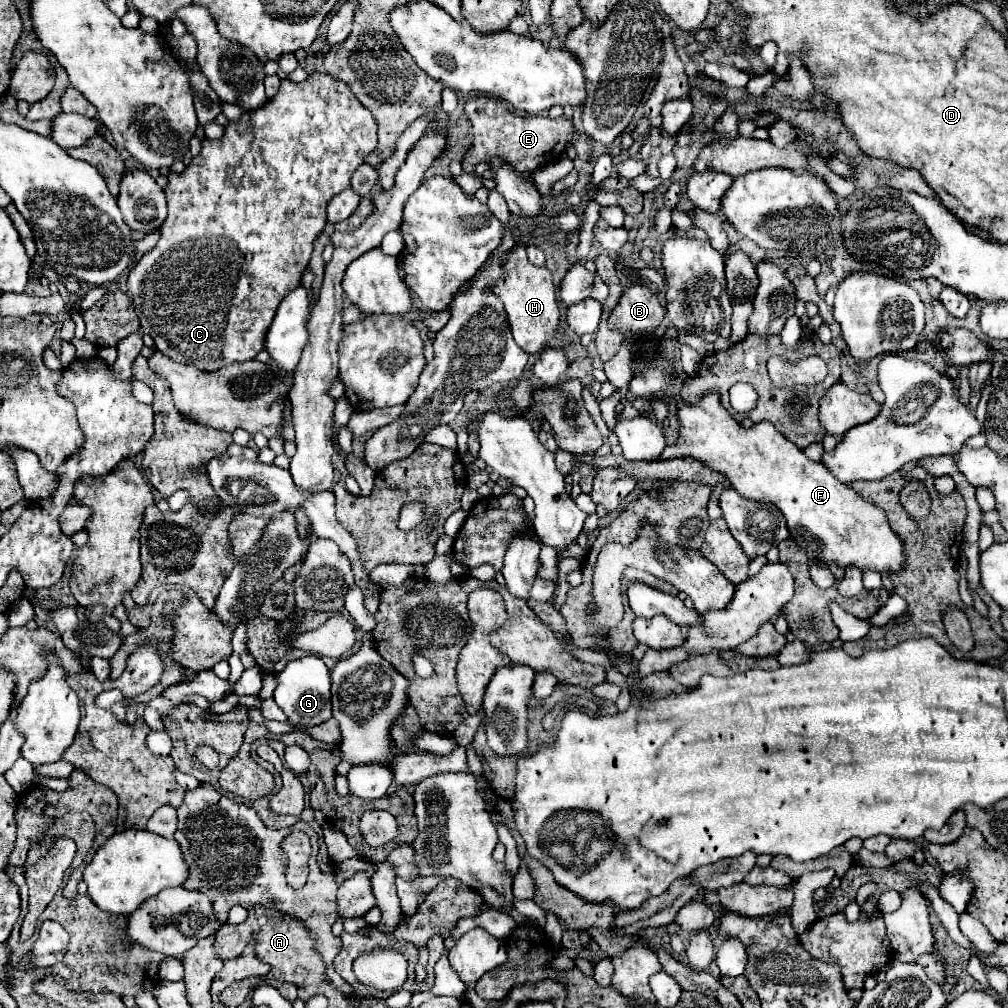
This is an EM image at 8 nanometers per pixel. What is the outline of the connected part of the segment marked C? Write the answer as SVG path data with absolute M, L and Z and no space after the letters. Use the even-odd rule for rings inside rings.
M312 72L304 82L292 82L282 80L280 90L274 98L270 98L264 106L252 112L244 112L238 120L230 120L224 126L224 136L218 140L202 138L202 150L198 156L192 158L192 162L180 172L168 174L168 186L166 186L166 200L168 200L168 216L162 224L162 236L158 244L148 250L136 266L128 274L128 294L132 296L136 314L140 318L140 326L144 334L150 334L154 340L154 346L158 352L166 354L174 362L180 364L192 364L196 368L202 368L206 372L220 370L222 366L234 364L234 362L246 362L256 358L266 344L266 332L274 320L276 308L282 302L284 294L290 292L300 284L302 272L308 266L314 240L322 234L326 226L326 206L328 202L350 188L350 178L354 170L364 164L364 158L374 152L376 148L376 120L370 116L370 110L364 108L358 98L352 94L346 82L326 74L326 72Z

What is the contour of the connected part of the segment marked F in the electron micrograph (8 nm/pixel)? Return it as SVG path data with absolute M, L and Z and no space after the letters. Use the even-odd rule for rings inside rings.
M708 392L698 404L678 404L678 420L680 420L680 438L674 446L664 448L660 454L660 460L676 458L676 456L692 456L702 460L706 466L722 472L730 484L742 492L742 496L770 502L780 508L780 512L786 518L790 538L796 540L798 548L804 550L804 554L812 560L816 560L822 566L840 566L846 570L846 566L856 566L862 572L874 570L878 574L900 574L904 570L904 544L898 538L898 534L890 528L890 522L882 508L876 504L864 500L858 492L854 492L852 486L840 482L822 462L814 462L804 456L804 452L786 440L770 422L758 422L752 428L740 426L728 410L722 408L718 394Z

